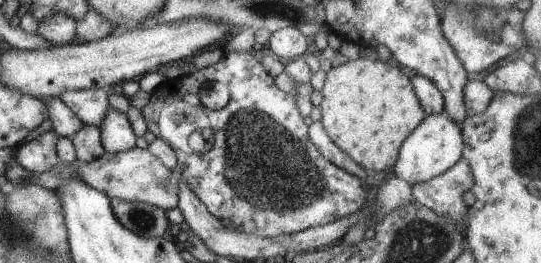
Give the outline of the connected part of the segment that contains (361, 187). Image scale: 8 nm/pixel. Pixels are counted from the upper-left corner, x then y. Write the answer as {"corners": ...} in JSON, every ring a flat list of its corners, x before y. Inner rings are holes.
{"corners":[[227,52,211,67,199,69,191,74,177,73,156,87,155,93,159,93,168,104,187,101,193,108,200,107,203,115,209,117,208,127,213,129,215,135,213,149,190,155,176,149,177,171,179,176,183,177,183,181,189,183,189,187,207,207,209,213,219,220,229,219,233,229,261,238,291,235,311,227,333,223,341,217,360,211,367,203,365,181,338,169,321,155,309,138,309,127,305,125,293,95,284,93,275,86,273,77,265,71,262,63,257,61,252,53],[210,81,226,84,230,89,229,101,223,109,211,111,201,103,199,92,204,84],[261,211,265,211,265,221,259,221]]}

